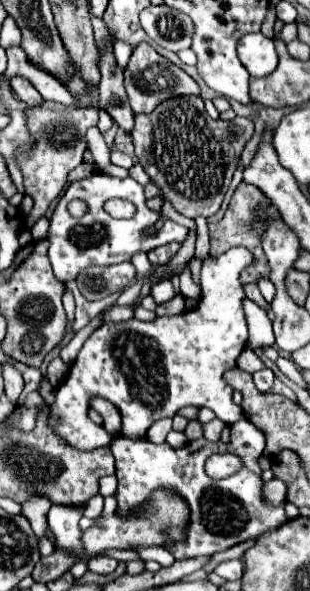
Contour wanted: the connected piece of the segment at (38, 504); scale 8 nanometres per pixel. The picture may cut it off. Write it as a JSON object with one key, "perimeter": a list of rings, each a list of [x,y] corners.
{"perimeter":[[[33,495],[29,497],[27,501],[23,501],[21,509],[23,509],[23,515],[31,521],[31,527],[35,531],[37,537],[45,537],[45,529],[47,529],[47,511],[51,507],[51,501],[47,501],[45,497],[39,497],[39,495]]]}

